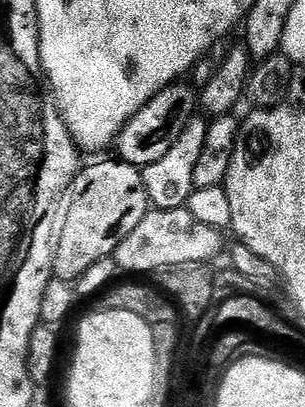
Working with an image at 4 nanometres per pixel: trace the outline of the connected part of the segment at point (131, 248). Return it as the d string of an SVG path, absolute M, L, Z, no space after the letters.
M187 207L154 208L145 216L143 223L139 223L139 227L135 227L131 235L127 235L127 239L119 243L115 254L117 268L122 274L129 273L125 275L153 275L163 267L179 267L183 263L209 265L220 255L221 248L225 245L221 237L224 237L222 230L199 223L199 219L195 219L195 215L191 215Z

